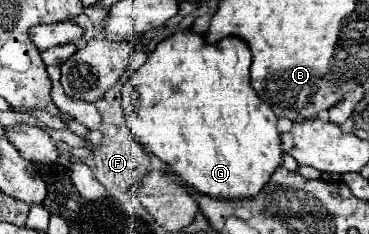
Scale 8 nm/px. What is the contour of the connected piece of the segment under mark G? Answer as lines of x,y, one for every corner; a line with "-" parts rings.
192,30
176,32
156,46
148,60
122,88
122,108
126,112
132,140
168,164
166,174
178,176
184,186
198,194
226,200
254,198
282,166
276,114
272,114
270,106
252,90
250,62
250,48
240,38
224,38
206,46
204,38

